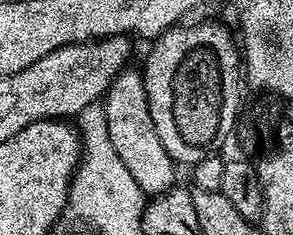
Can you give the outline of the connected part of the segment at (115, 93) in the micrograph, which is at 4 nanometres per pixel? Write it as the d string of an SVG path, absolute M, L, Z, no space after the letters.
M134 66L123 68L118 76L111 81L110 88L107 89L100 107L106 115L111 148L117 151L120 161L124 162L128 173L132 174L140 192L153 198L161 192L168 192L175 187L174 168L176 168L176 162L170 157L164 142L160 142L154 129L143 73L139 69L137 72Z

